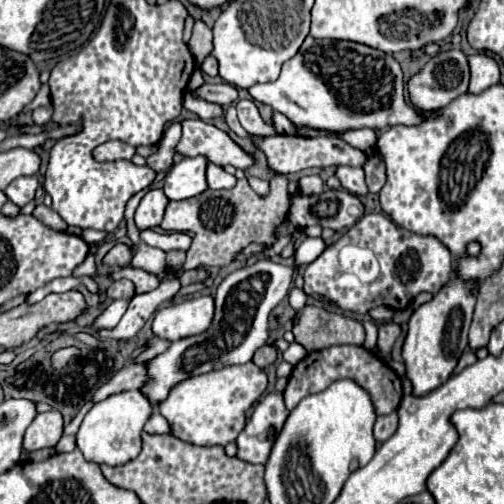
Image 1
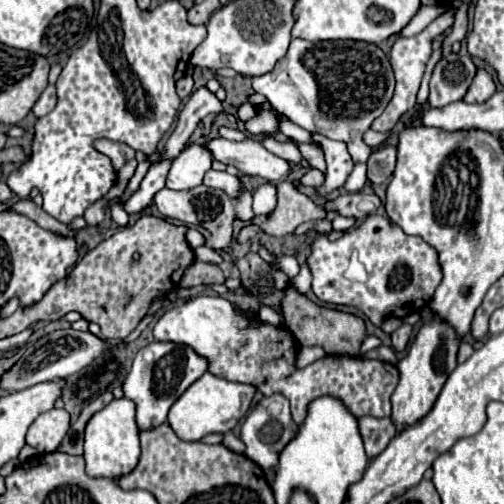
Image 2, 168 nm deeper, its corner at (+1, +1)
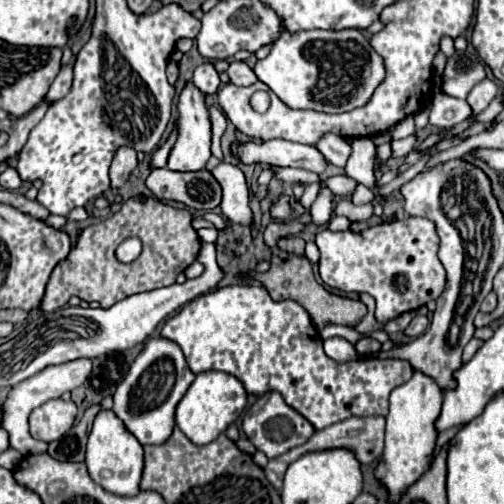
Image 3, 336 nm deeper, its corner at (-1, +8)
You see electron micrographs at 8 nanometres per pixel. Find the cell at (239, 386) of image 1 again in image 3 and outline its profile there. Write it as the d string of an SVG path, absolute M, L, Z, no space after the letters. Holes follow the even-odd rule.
M202 372L196 376L184 398L180 400L176 408L176 424L178 428L198 446L210 444L216 440L226 428L242 414L244 406L247 406L247 392L242 382L226 372Z

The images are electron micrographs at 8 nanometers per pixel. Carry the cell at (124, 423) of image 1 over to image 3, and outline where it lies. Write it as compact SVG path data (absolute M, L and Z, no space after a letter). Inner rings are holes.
M110 410L98 412L94 420L86 448L86 466L90 478L116 496L136 496L140 492L140 478L144 468L142 446L130 432L126 432L126 428L122 428L122 420L118 420Z

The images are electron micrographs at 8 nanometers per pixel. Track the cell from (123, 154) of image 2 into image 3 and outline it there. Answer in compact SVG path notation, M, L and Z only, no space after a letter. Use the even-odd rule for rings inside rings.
M122 146L116 154L114 154L114 160L112 160L112 166L110 166L110 188L120 188L126 184L130 172L138 166L138 160L136 160L136 152L134 148L126 148Z

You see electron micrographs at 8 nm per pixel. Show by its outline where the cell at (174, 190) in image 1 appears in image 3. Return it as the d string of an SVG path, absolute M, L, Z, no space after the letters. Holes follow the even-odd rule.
M186 82L178 96L178 136L176 142L170 150L168 156L168 168L178 170L178 172L194 172L194 170L204 170L206 162L210 158L210 118L208 118L208 108L204 102L204 94L192 84Z

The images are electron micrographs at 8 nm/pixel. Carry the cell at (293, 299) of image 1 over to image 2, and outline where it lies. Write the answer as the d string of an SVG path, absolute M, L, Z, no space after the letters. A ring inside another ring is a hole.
M302 265L300 273L292 279L292 285L294 285L300 293L308 293L308 291L310 291L310 281L312 281L312 275L310 275L308 267L306 267L306 265Z

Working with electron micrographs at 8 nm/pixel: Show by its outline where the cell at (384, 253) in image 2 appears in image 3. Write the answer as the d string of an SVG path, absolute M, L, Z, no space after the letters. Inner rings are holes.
M412 216L406 220L382 222L358 234L322 230L316 236L316 244L320 248L318 264L320 264L320 276L324 284L328 284L330 288L338 288L338 290L358 290L358 292L368 292L370 296L374 296L376 298L376 320L380 324L386 324L404 312L416 310L424 306L428 300L440 298L444 292L446 270L438 258L440 238L436 232L436 224L428 218Z

